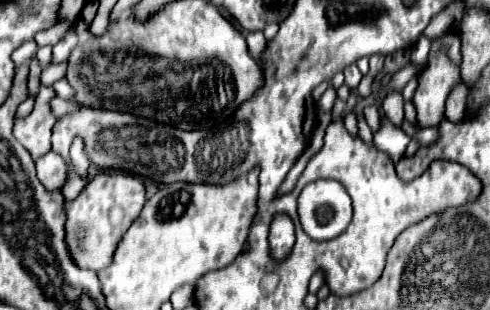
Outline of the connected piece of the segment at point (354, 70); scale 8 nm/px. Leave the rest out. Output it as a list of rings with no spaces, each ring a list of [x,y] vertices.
[[[348,65],[346,69],[344,69],[344,75],[346,75],[346,85],[350,87],[350,89],[356,89],[358,87],[358,83],[360,83],[360,79],[362,79],[362,73],[358,71],[358,67],[356,65]]]

